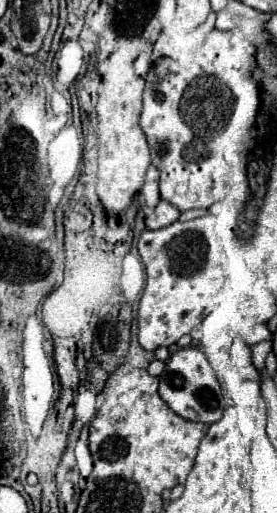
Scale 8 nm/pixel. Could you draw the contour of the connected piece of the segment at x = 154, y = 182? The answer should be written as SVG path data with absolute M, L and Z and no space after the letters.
M154 166L148 168L146 172L146 180L142 186L142 196L148 208L156 208L156 204L160 202L160 192L158 192L158 170Z

